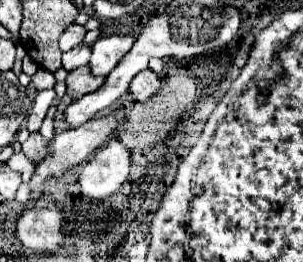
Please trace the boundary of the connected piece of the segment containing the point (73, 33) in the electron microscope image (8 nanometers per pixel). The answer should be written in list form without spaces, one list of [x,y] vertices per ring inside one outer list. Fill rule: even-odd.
[[[72,24],[72,26],[70,26],[68,30],[65,30],[60,36],[60,50],[62,50],[62,52],[72,50],[74,46],[82,44],[85,35],[86,30],[84,30],[84,26]]]

